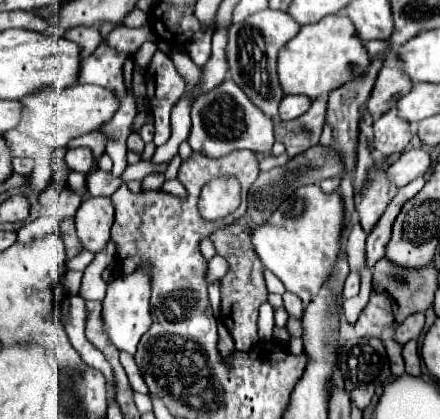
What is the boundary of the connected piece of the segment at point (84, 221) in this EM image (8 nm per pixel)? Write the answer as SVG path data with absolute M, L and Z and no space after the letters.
M108 197L86 199L76 213L76 231L84 249L98 253L110 241L110 227L114 221L114 209Z

